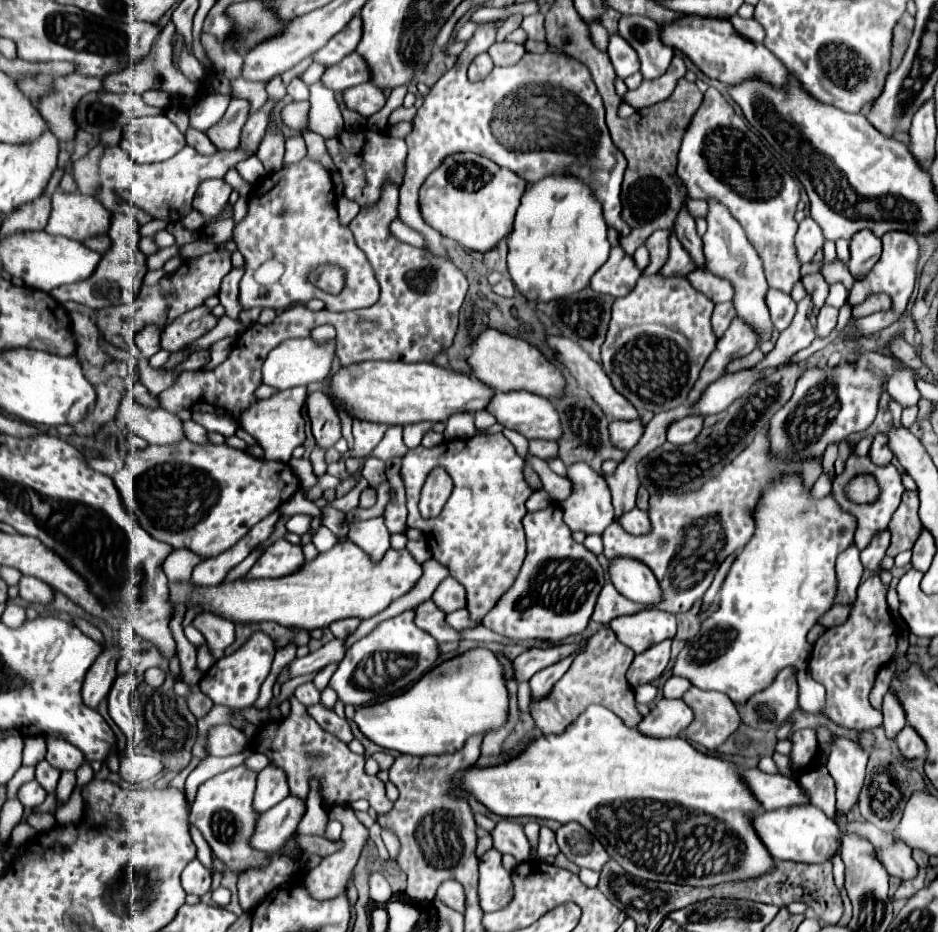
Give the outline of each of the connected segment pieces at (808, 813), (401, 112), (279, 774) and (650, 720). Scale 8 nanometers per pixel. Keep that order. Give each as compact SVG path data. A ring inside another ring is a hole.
M812 804L792 806L792 810L766 810L762 814L754 814L752 828L756 830L760 842L764 842L774 860L818 864L830 860L840 848L840 832L836 822L826 818L826 814Z
M403 106L395 109L388 118L388 126L392 126L400 121L412 120L417 112L417 109L413 106L411 108L405 108Z
M268 764L262 772L258 772L258 786L254 794L254 808L258 812L266 812L268 808L284 800L288 794L290 790L288 790L288 780L284 770Z
M660 698L636 728L650 738L674 738L692 722L692 718L692 710L678 698Z

